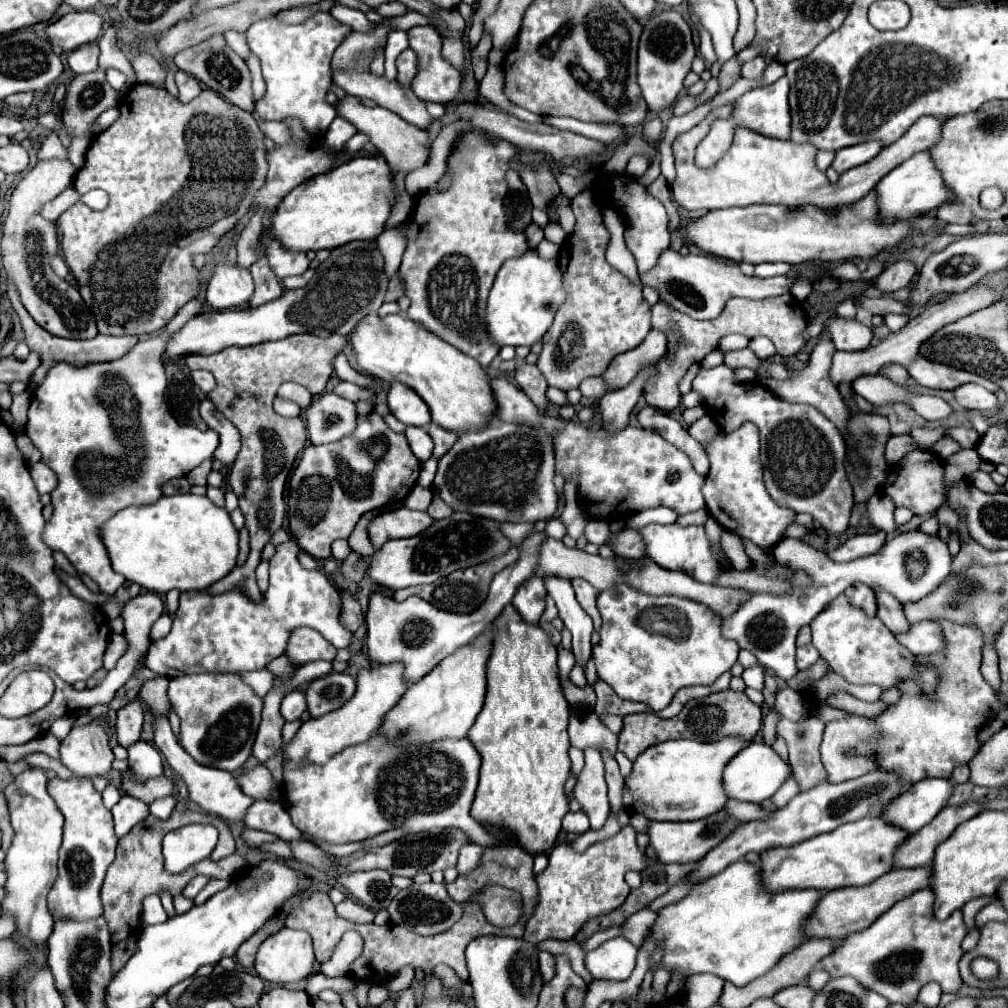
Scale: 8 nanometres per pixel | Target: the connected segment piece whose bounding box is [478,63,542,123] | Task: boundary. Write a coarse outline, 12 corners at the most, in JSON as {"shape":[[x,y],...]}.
{"shape":[[488,63],[479,83],[480,97],[494,107],[540,123],[542,119],[522,107],[510,105],[504,95],[504,71]]}

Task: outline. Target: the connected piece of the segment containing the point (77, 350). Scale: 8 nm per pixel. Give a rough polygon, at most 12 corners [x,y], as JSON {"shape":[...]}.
{"shape":[[8,279],[6,297],[20,317],[26,345],[40,353],[34,389],[56,363],[86,367],[124,357],[138,335],[68,341],[44,331]]}

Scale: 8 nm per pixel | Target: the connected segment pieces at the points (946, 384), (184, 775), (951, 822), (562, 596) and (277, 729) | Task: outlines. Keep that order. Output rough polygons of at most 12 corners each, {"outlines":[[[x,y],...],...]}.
{"outlines":[[[922,357],[908,373],[928,389],[954,391],[978,383],[996,393],[1000,387],[976,373],[932,365]],[[152,713],[156,747],[188,787],[190,801],[242,821],[252,799],[236,777],[196,765],[166,715]],[[978,803],[944,807],[928,825],[906,837],[894,853],[894,867],[932,863],[934,849]],[[546,577],[558,617],[572,633],[576,665],[590,659],[592,619],[568,579]],[[282,687],[264,697],[254,757],[264,763],[282,745]]]}

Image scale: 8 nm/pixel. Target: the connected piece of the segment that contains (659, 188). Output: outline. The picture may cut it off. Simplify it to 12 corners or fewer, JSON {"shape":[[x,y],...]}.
{"shape":[[660,175],[648,185],[654,197],[664,203],[670,215],[670,231],[678,227],[676,203],[670,197],[670,185]]}

